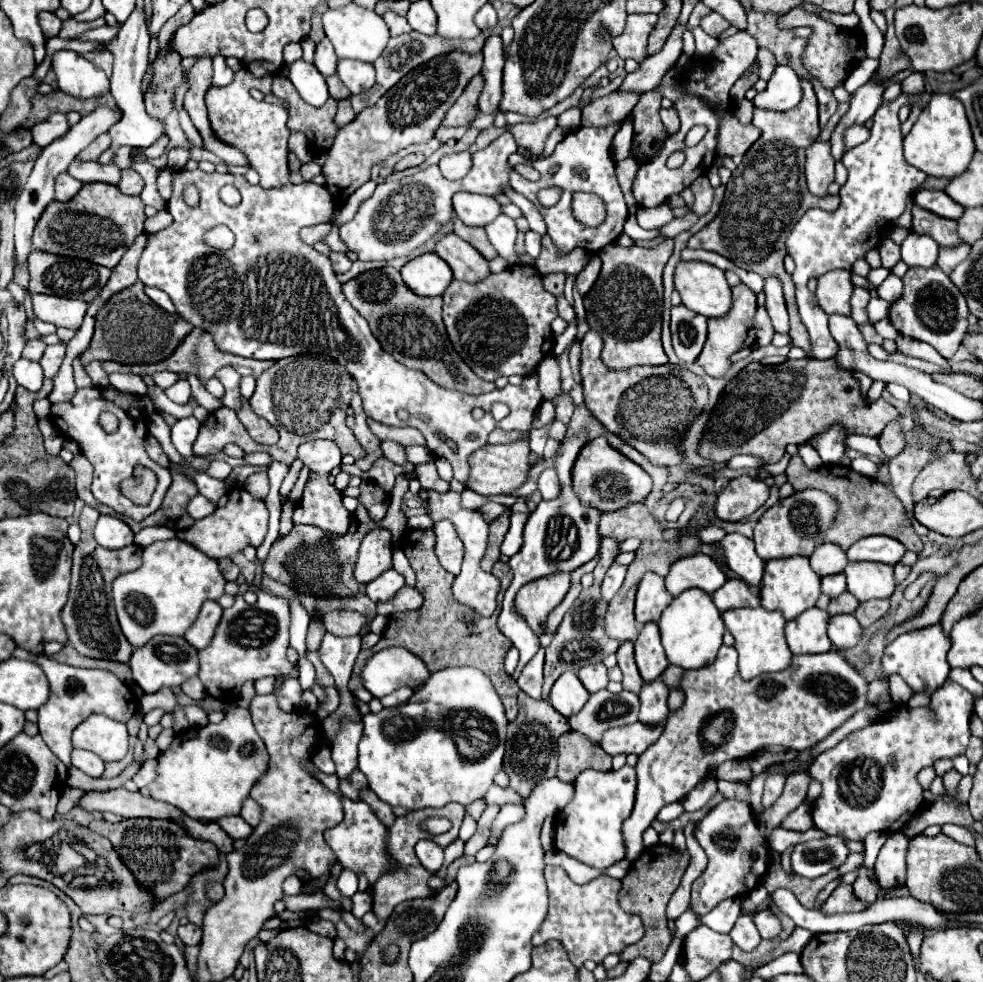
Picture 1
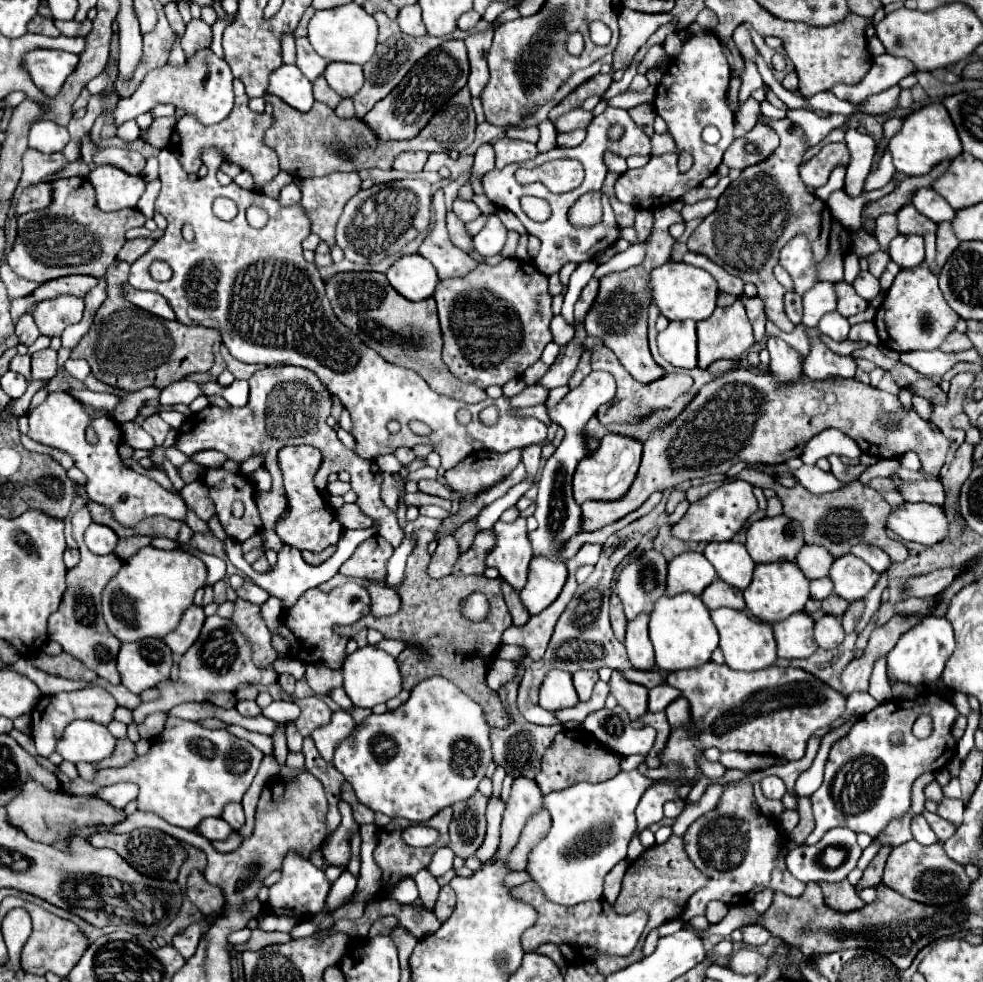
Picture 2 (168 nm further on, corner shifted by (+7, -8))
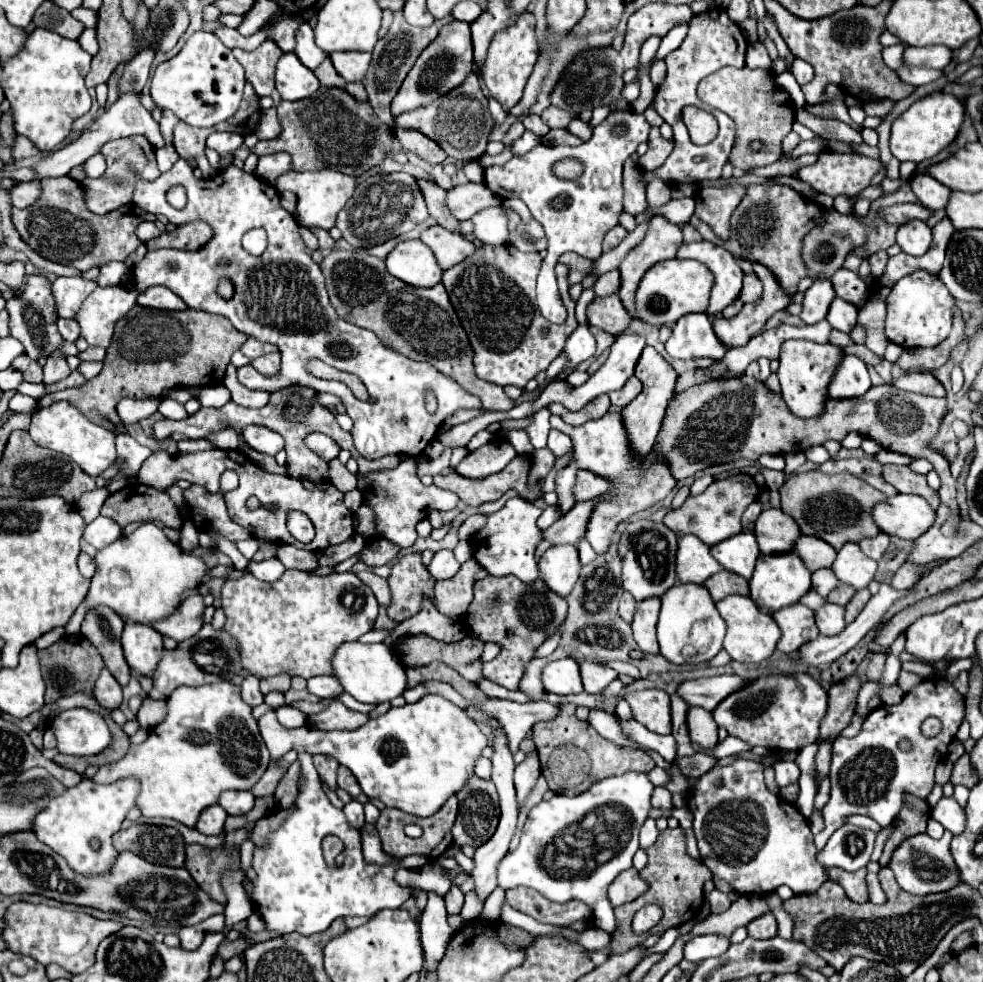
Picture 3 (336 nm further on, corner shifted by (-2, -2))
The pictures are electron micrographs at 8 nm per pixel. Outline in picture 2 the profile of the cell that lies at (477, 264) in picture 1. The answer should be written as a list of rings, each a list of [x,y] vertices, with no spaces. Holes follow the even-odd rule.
[[[439,189],[433,195],[433,211],[435,211],[435,227],[419,247],[419,253],[433,263],[433,267],[439,273],[439,279],[451,279],[451,277],[465,277],[473,267],[477,267],[477,261],[455,247],[449,239],[449,233],[445,229],[445,201],[443,201],[443,189]]]

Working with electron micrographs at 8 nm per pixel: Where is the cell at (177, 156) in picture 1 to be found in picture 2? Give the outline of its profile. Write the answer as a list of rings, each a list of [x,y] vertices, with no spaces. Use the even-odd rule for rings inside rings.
[[[233,81],[235,87],[235,105],[233,111],[221,121],[215,123],[213,127],[205,127],[203,123],[197,123],[197,119],[193,119],[193,115],[185,115],[179,123],[177,123],[177,131],[171,137],[171,145],[169,151],[173,151],[173,155],[177,155],[179,163],[183,165],[183,169],[187,173],[197,173],[199,167],[203,165],[201,161],[201,151],[205,147],[215,147],[223,153],[225,161],[239,165],[241,169],[249,171],[253,175],[255,181],[255,189],[261,191],[265,183],[269,183],[281,169],[279,169],[279,159],[277,153],[273,149],[269,149],[269,145],[265,145],[265,131],[273,125],[273,117],[265,115],[265,113],[253,113],[247,107],[247,93],[243,89],[241,81]]]

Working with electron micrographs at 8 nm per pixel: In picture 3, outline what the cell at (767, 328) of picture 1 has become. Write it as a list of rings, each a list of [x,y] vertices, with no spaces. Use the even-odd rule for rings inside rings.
[[[744,273],[744,287],[740,293],[742,303],[754,303],[754,301],[760,301],[760,297],[762,297],[760,279],[756,277],[756,273]]]

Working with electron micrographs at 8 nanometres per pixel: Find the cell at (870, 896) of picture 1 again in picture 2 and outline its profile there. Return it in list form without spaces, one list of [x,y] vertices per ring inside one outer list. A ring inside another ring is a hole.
[[[881,847],[879,849],[879,853],[875,855],[875,859],[869,863],[869,867],[863,871],[863,877],[859,879],[859,883],[857,883],[857,893],[861,893],[863,889],[867,889],[867,887],[877,887],[879,883],[881,883],[881,879],[883,879],[883,867],[885,867],[885,861],[887,861],[887,857],[889,857],[889,853],[891,853],[891,847]]]

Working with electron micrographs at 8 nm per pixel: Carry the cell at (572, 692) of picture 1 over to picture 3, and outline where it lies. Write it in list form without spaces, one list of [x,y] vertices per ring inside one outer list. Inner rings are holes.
[[[570,657],[548,663],[542,669],[542,685],[548,693],[558,693],[558,695],[580,693],[582,681],[580,681],[578,663]]]

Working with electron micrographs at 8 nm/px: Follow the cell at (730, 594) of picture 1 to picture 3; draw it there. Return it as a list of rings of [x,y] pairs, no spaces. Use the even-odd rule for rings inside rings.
[[[722,569],[720,573],[708,577],[704,581],[704,587],[710,591],[714,601],[720,601],[732,593],[738,595],[748,595],[748,581],[736,573],[730,573],[726,569]]]

